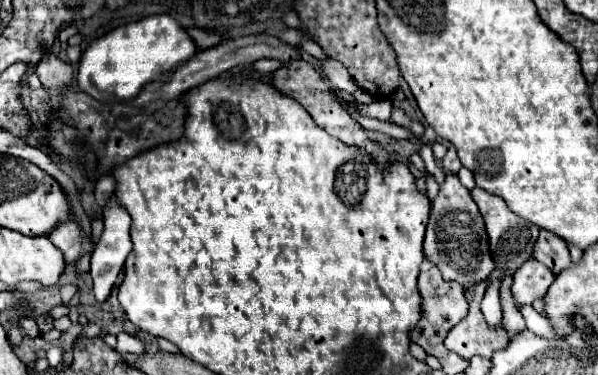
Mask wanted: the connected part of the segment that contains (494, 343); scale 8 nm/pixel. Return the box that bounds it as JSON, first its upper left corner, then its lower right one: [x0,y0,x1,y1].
[445,281,511,359]

